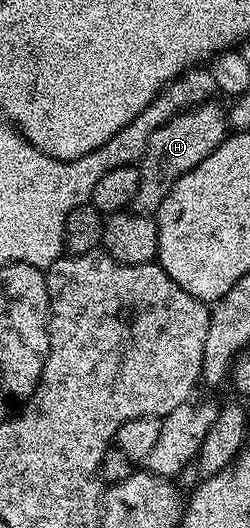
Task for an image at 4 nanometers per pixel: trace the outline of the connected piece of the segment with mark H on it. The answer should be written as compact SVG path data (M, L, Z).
M206 100L200 106L191 106L188 110L182 110L171 120L167 120L167 124L151 132L145 154L137 166L139 189L135 191L132 213L156 215L163 200L167 200L167 192L171 192L175 180L191 172L195 164L203 164L203 160L207 160L207 156L211 156L211 152L215 152L215 148L219 148L219 144L225 141L227 110L224 105L216 106L215 103L216 101Z

